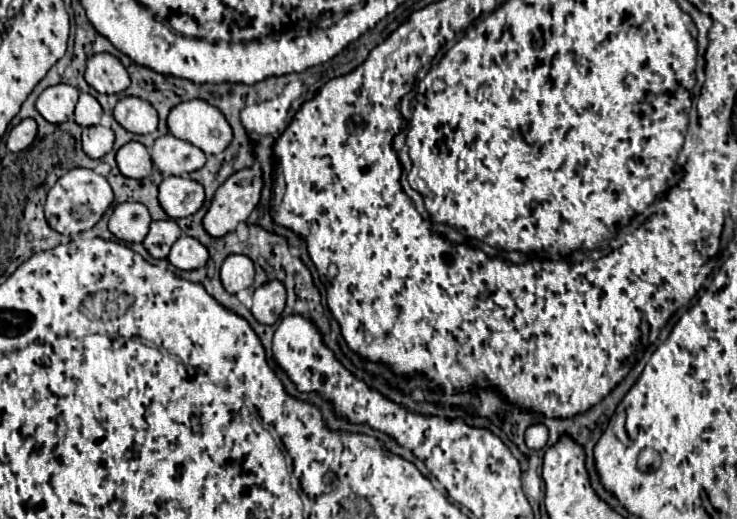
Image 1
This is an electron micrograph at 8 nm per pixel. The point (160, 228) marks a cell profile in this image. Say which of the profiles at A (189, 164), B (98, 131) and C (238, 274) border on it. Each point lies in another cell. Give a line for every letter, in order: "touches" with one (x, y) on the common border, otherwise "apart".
A: apart
B: apart
C: apart

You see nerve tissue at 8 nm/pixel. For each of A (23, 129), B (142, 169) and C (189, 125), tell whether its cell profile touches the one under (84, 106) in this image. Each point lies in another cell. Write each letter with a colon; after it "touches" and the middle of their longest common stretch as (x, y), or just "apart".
A: apart
B: apart
C: apart

